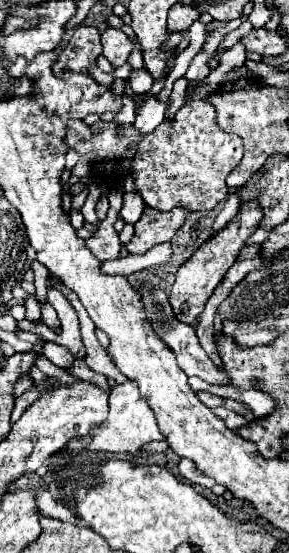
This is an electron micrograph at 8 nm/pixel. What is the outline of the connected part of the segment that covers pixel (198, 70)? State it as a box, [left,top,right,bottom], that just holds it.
[185,20,241,80]

